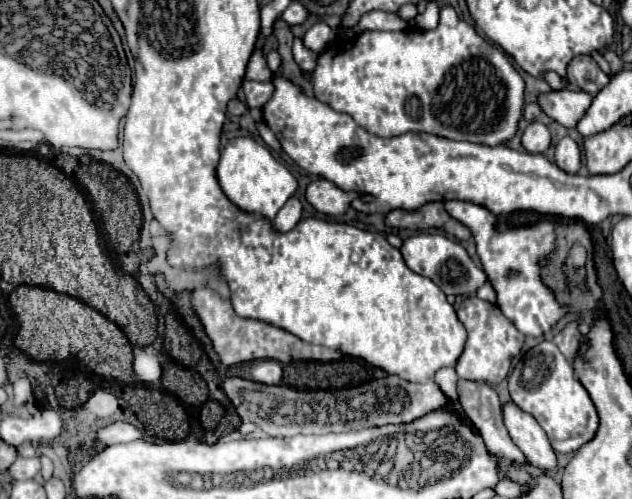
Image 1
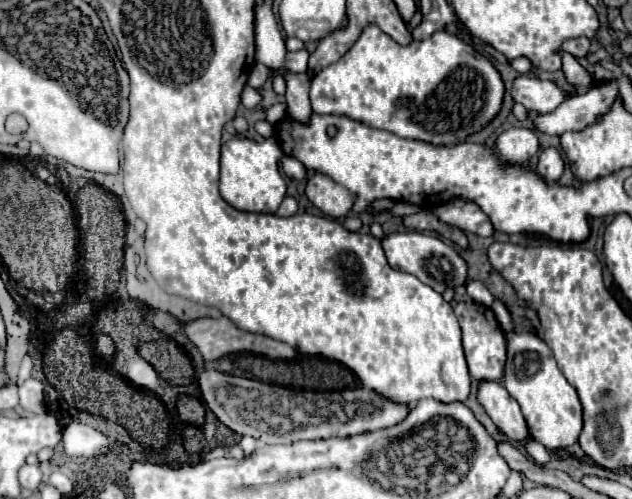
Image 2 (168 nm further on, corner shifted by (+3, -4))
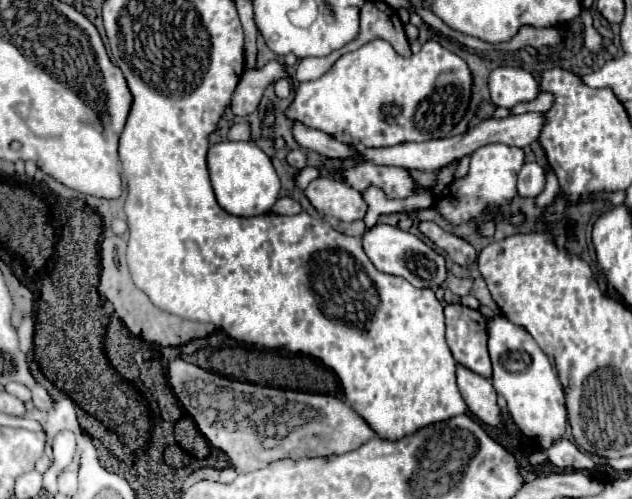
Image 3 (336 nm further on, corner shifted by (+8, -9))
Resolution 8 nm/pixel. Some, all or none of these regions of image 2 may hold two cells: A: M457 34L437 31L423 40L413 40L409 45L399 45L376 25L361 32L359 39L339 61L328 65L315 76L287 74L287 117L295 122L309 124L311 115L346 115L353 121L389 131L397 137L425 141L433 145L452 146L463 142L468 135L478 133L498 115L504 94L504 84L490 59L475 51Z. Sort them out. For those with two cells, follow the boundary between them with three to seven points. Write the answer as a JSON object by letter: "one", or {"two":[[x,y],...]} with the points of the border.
{"A":{"two":[[311,77],[308,99],[310,109],[314,113]]}}

